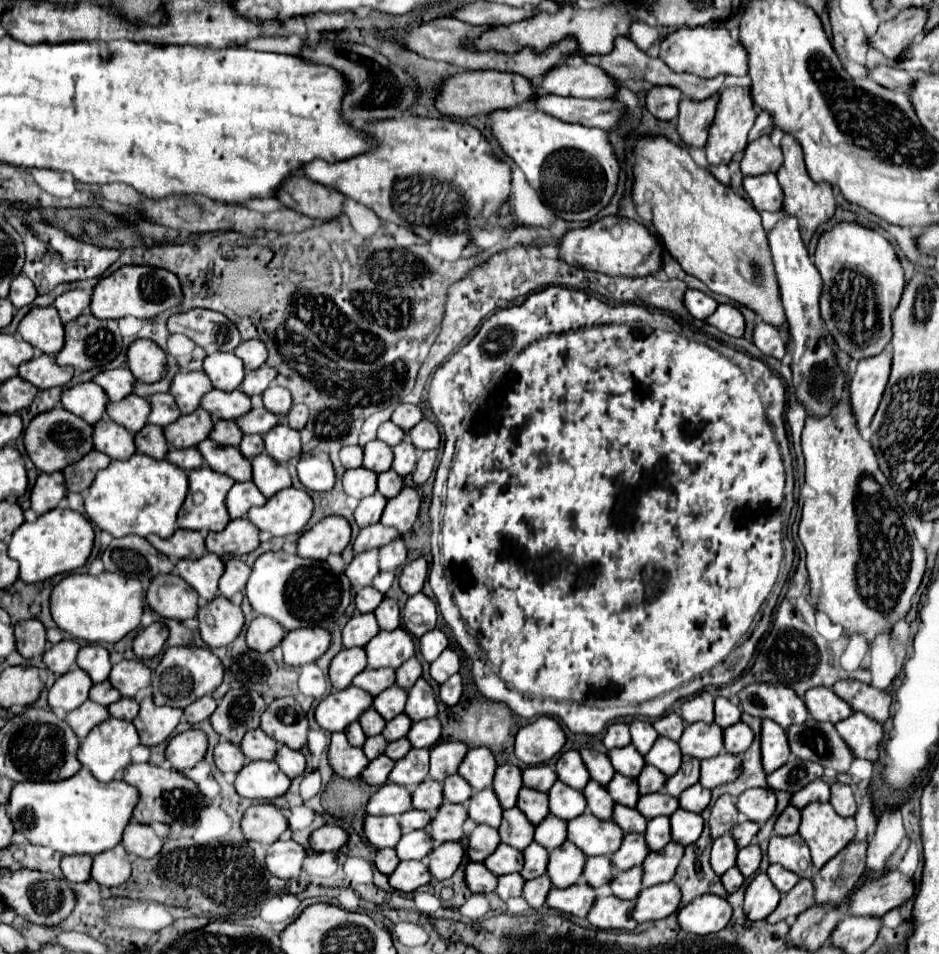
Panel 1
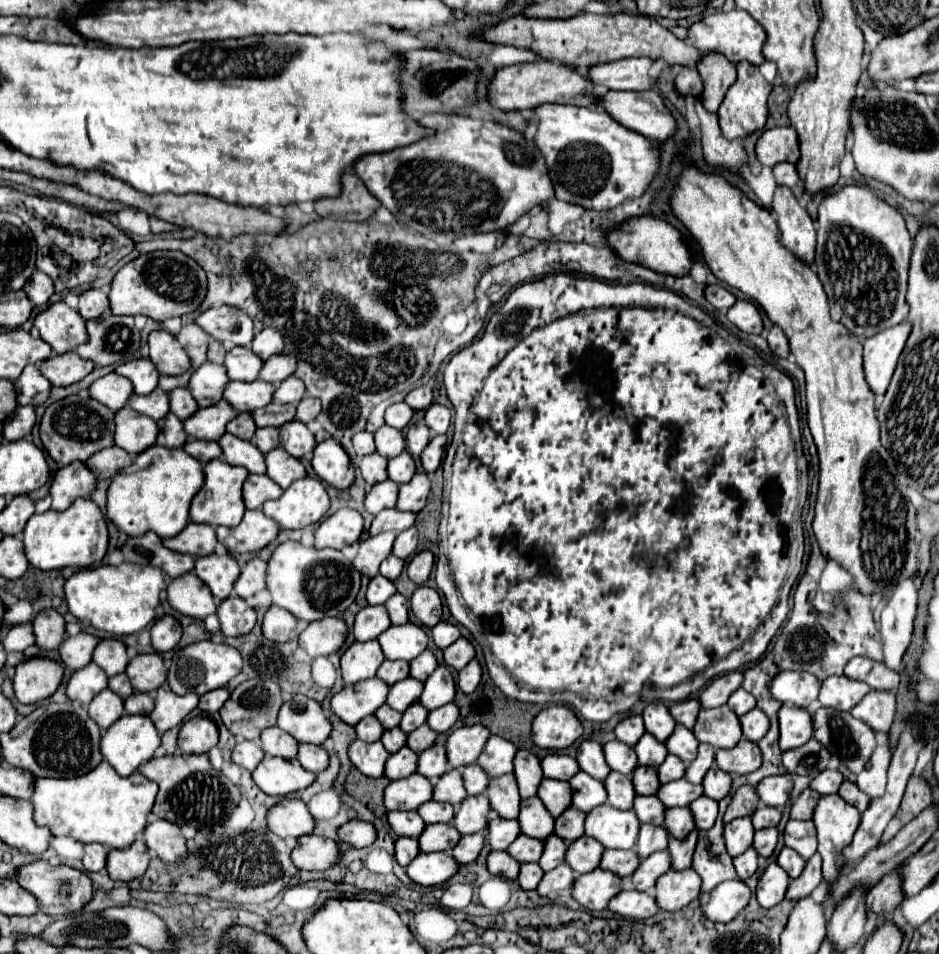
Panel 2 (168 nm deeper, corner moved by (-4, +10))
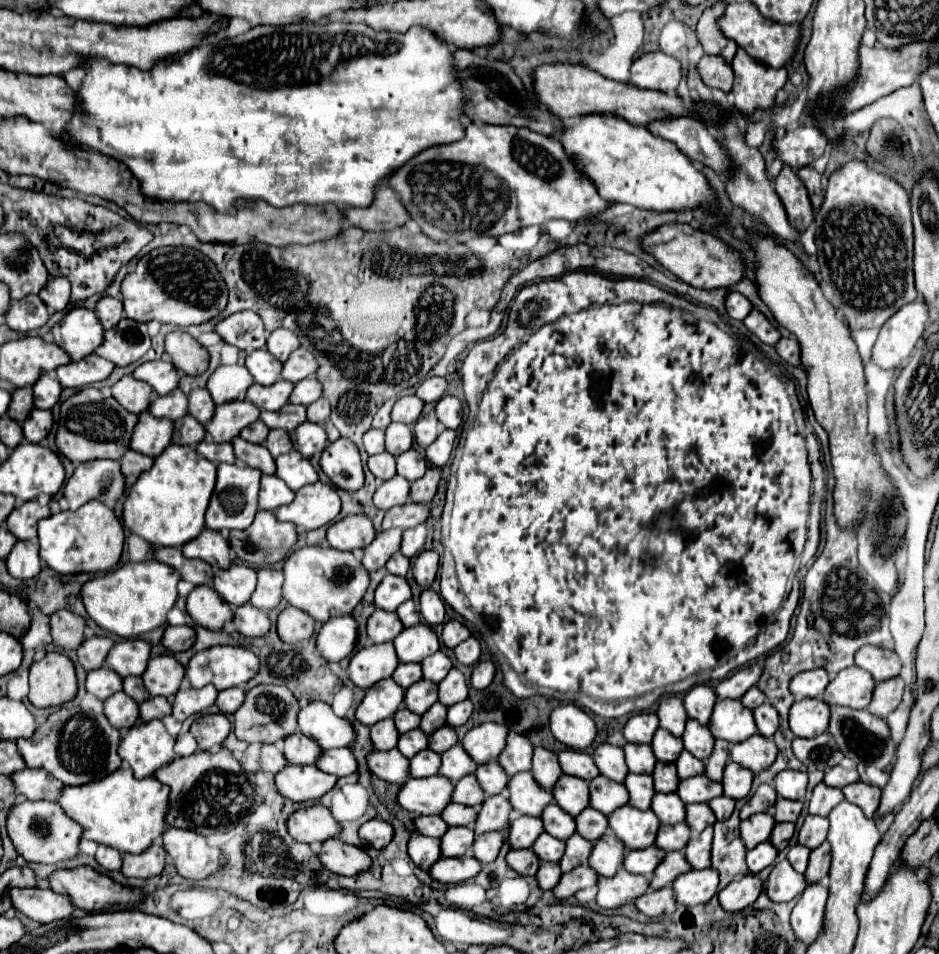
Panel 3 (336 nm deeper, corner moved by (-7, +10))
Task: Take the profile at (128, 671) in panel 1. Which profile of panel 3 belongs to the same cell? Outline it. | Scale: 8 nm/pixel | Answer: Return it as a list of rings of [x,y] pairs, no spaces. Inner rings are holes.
[[[170,654],[152,656],[148,660],[146,672],[142,674],[146,690],[152,696],[164,696],[164,698],[172,698],[178,692],[182,678],[184,678],[184,666]]]

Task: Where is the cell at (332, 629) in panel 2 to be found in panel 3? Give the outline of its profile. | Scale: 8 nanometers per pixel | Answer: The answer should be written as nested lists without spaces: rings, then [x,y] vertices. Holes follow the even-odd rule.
[[[352,616],[330,618],[316,634],[316,648],[328,662],[340,662],[356,646],[356,620]]]

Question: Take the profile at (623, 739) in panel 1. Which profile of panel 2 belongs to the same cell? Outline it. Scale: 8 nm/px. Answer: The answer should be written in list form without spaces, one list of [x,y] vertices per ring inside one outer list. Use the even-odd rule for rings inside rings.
[[[633,714],[633,716],[627,716],[625,720],[621,720],[617,726],[615,726],[615,736],[619,742],[625,742],[625,744],[631,744],[635,746],[637,740],[645,734],[645,724],[643,724],[643,716],[641,714]]]

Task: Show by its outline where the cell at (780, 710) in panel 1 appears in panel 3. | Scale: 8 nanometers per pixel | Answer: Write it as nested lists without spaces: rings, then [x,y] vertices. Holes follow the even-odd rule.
[[[810,670],[810,672],[800,672],[796,674],[796,678],[792,678],[790,682],[790,692],[796,696],[796,700],[800,698],[820,698],[824,688],[828,686],[830,678],[826,674],[826,670]]]

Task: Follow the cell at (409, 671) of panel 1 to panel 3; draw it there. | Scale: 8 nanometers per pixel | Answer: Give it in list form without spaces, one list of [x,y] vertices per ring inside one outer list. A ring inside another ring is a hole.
[[[438,650],[436,654],[424,658],[424,662],[422,662],[422,678],[430,680],[430,682],[440,682],[448,674],[450,668],[452,668],[452,660],[444,652]]]

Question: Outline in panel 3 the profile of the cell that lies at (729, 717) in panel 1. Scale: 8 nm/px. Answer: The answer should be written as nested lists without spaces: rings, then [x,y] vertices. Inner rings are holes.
[[[752,686],[752,690],[748,690],[748,694],[744,694],[744,698],[740,698],[740,702],[742,702],[746,708],[750,708],[750,710],[758,708],[764,700],[766,700],[766,696],[764,696],[756,686]]]

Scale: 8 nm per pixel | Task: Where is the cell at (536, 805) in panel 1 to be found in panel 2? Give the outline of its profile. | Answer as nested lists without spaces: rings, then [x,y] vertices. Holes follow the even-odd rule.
[[[545,778],[539,786],[539,792],[537,792],[539,798],[543,798],[547,810],[551,810],[553,818],[559,818],[571,804],[571,796],[573,796],[573,790],[569,786],[569,782],[561,782],[561,780],[551,780],[551,778]]]

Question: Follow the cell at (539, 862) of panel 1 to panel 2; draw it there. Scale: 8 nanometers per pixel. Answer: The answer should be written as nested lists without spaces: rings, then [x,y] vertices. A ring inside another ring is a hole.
[[[553,834],[545,840],[545,854],[541,856],[539,864],[543,866],[545,872],[549,872],[549,870],[553,870],[553,868],[557,868],[559,864],[565,862],[565,852],[567,852],[565,840]]]

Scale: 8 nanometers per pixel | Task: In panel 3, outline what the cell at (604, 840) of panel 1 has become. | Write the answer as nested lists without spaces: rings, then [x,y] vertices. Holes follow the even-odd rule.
[[[620,806],[608,816],[608,828],[616,832],[616,838],[624,842],[628,850],[636,848],[648,848],[654,844],[656,832],[658,832],[658,818],[652,814],[652,810],[636,810],[632,806]]]

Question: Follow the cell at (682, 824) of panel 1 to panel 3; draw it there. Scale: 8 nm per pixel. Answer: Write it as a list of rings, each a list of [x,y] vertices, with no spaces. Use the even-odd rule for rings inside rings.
[[[726,796],[712,798],[712,802],[708,802],[708,806],[712,808],[712,812],[714,812],[714,816],[718,820],[728,820],[730,814],[732,814],[732,810],[734,810],[734,804],[736,804],[736,800],[726,798]]]

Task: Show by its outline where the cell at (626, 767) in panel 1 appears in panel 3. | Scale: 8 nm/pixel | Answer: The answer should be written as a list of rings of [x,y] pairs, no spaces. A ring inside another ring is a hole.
[[[658,728],[652,738],[652,750],[658,762],[676,762],[678,754],[684,750],[682,738],[674,738],[668,730]]]

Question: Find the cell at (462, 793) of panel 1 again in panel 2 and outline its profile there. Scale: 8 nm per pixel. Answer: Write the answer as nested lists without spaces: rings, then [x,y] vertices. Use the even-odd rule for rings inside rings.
[[[469,764],[463,770],[463,778],[465,778],[465,788],[469,792],[469,796],[477,796],[483,794],[489,786],[489,774],[479,766],[479,764]]]

